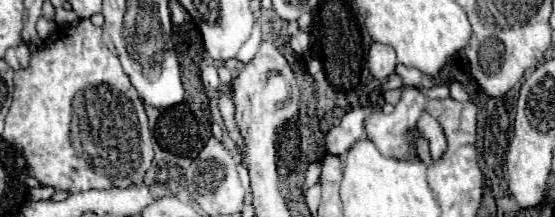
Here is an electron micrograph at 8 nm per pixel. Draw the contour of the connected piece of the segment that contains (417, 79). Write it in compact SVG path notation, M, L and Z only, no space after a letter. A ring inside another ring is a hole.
M397 64L395 72L401 76L403 86L415 86L415 88L419 88L419 84L421 84L421 72L419 72L419 70L407 68L407 66L403 66L403 64Z

